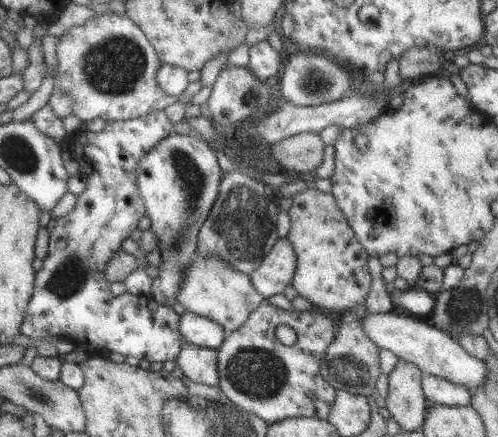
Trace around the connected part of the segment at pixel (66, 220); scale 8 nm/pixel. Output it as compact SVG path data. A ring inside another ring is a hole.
M156 110L150 112L149 114L140 116L139 118L128 120L128 121L108 121L106 123L106 127L102 132L90 132L88 129L84 129L83 131L76 133L75 135L71 135L69 138L69 150L74 158L80 166L79 175L84 178L84 183L86 183L86 190L82 192L82 194L78 195L78 200L75 204L75 207L72 211L66 214L64 217L57 219L50 219L46 228L49 232L49 248L46 259L44 260L43 267L36 271L35 274L35 287L34 292L32 293L32 298L30 298L27 308L27 313L24 317L23 325L21 326L20 332L24 334L24 336L28 336L31 339L43 339L46 337L64 337L66 342L74 342L70 346L80 346L82 350L109 350L110 353L122 354L126 356L135 356L139 358L139 360L148 360L151 362L168 362L168 360L176 360L181 351L181 346L183 343L183 336L179 329L179 320L180 315L174 311L173 308L166 308L166 315L164 315L164 319L156 319L153 320L153 314L155 310L153 308L149 308L146 305L146 297L136 297L125 295L112 295L110 291L111 282L107 281L105 275L105 268L110 263L112 258L116 257L116 253L120 253L122 250L122 242L126 240L136 230L138 226L138 222L140 222L140 218L146 214L146 205L144 199L140 197L140 190L136 186L136 167L138 167L138 163L142 158L146 157L148 151L152 150L152 148L156 147L160 141L162 141L165 137L168 137L171 133L173 133L174 124L170 122L170 120L166 117L164 110Z

